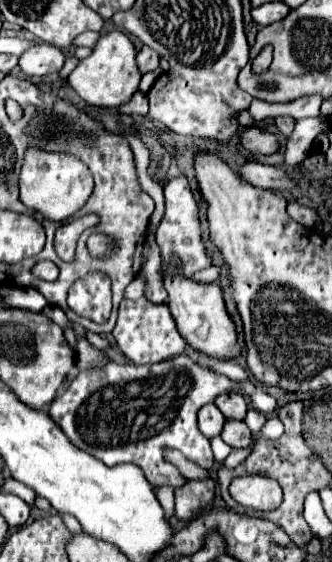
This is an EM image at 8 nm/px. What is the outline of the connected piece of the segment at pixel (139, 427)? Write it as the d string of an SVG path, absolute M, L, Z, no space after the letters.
M180 354L152 366L110 362L106 368L82 370L68 382L66 390L56 396L48 408L48 414L72 444L102 460L106 466L132 462L142 468L152 486L168 484L176 488L186 480L172 464L164 462L162 448L172 446L190 462L202 468L212 468L214 456L210 450L210 440L198 430L196 412L204 404L214 402L218 394L230 392L250 396L252 406L266 416L276 412L276 398L262 392L252 382L236 384Z

